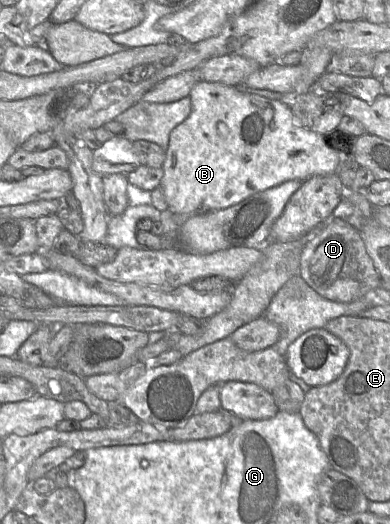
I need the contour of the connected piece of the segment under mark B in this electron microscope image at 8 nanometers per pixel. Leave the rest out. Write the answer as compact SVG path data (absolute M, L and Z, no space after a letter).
M207 81L197 82L189 98L191 113L170 133L162 166L164 175L159 186L168 209L179 216L226 209L286 181L305 181L315 175L338 172L343 156L327 144L326 136L300 126L291 108L280 100Z

